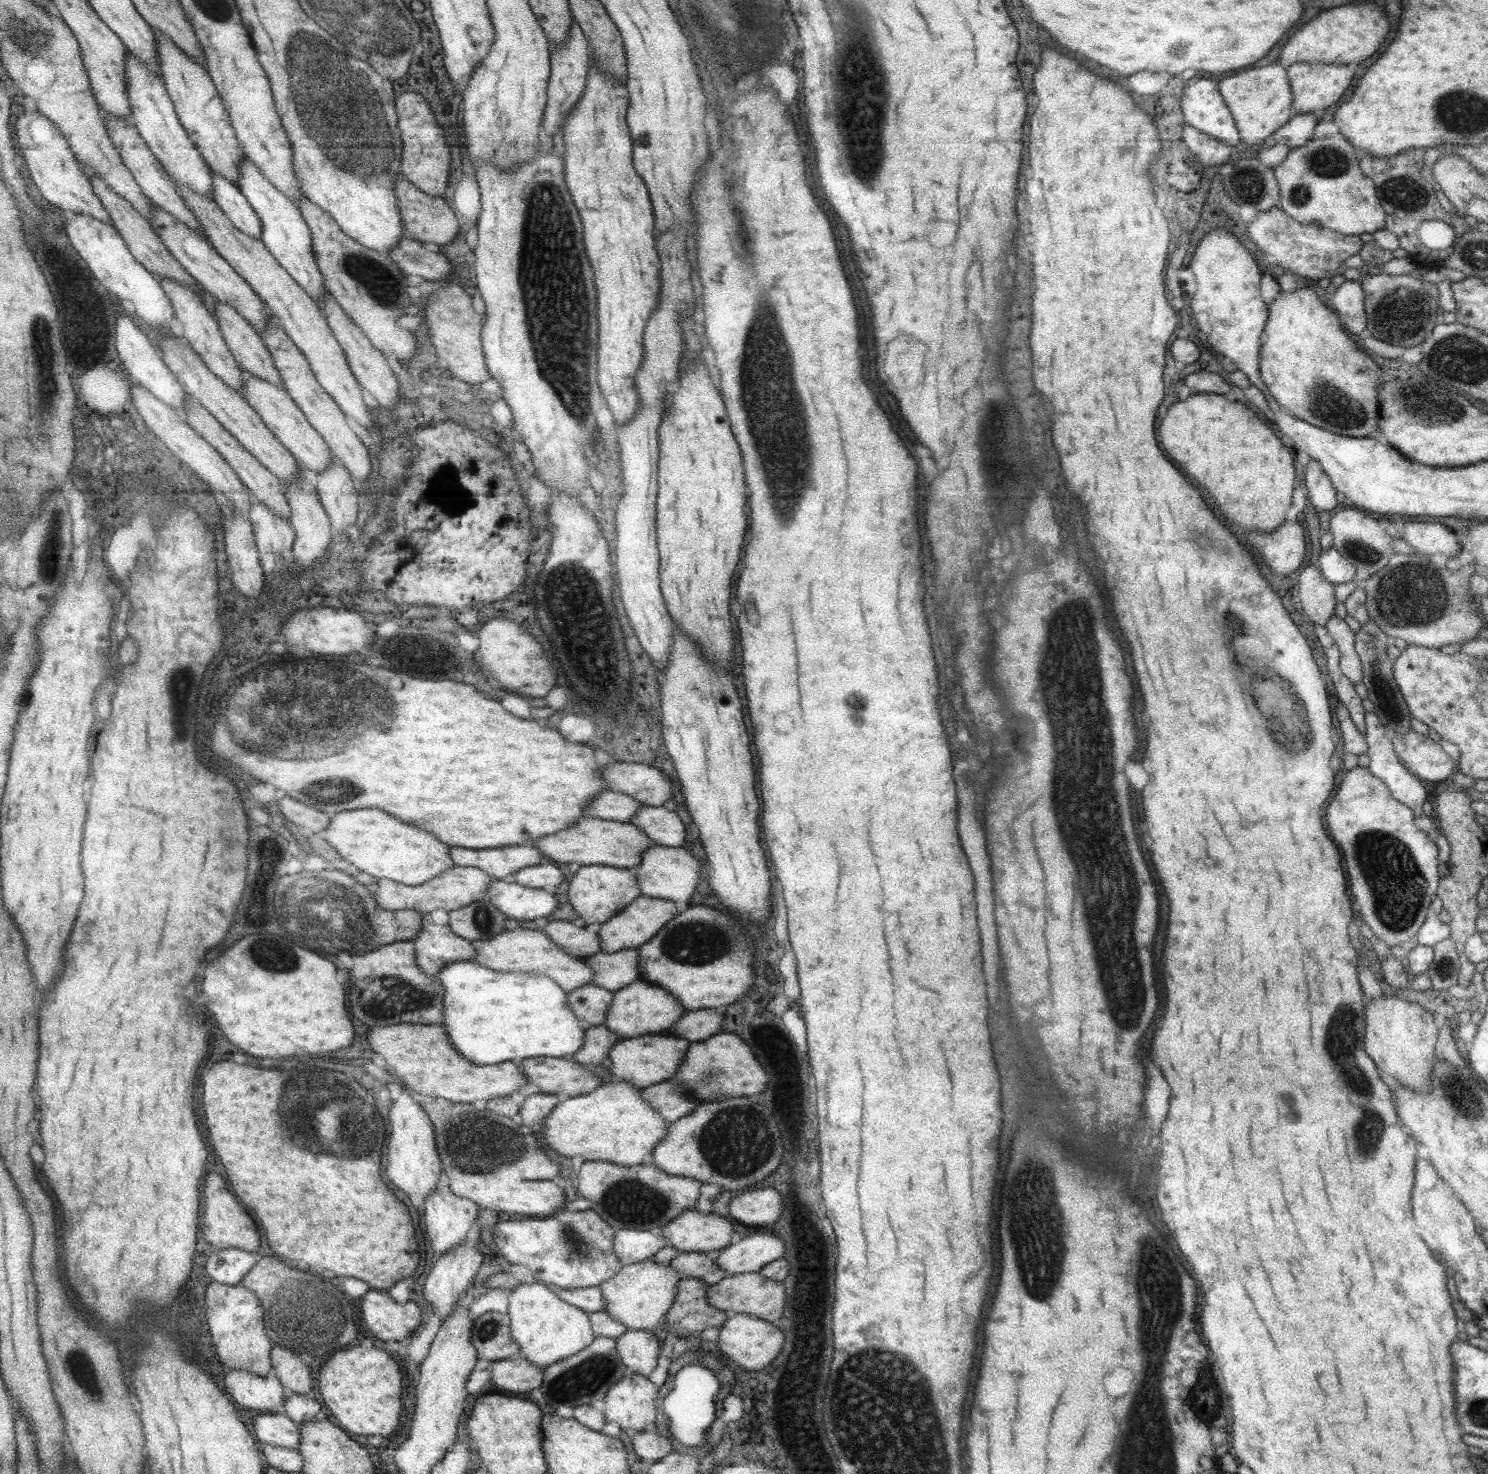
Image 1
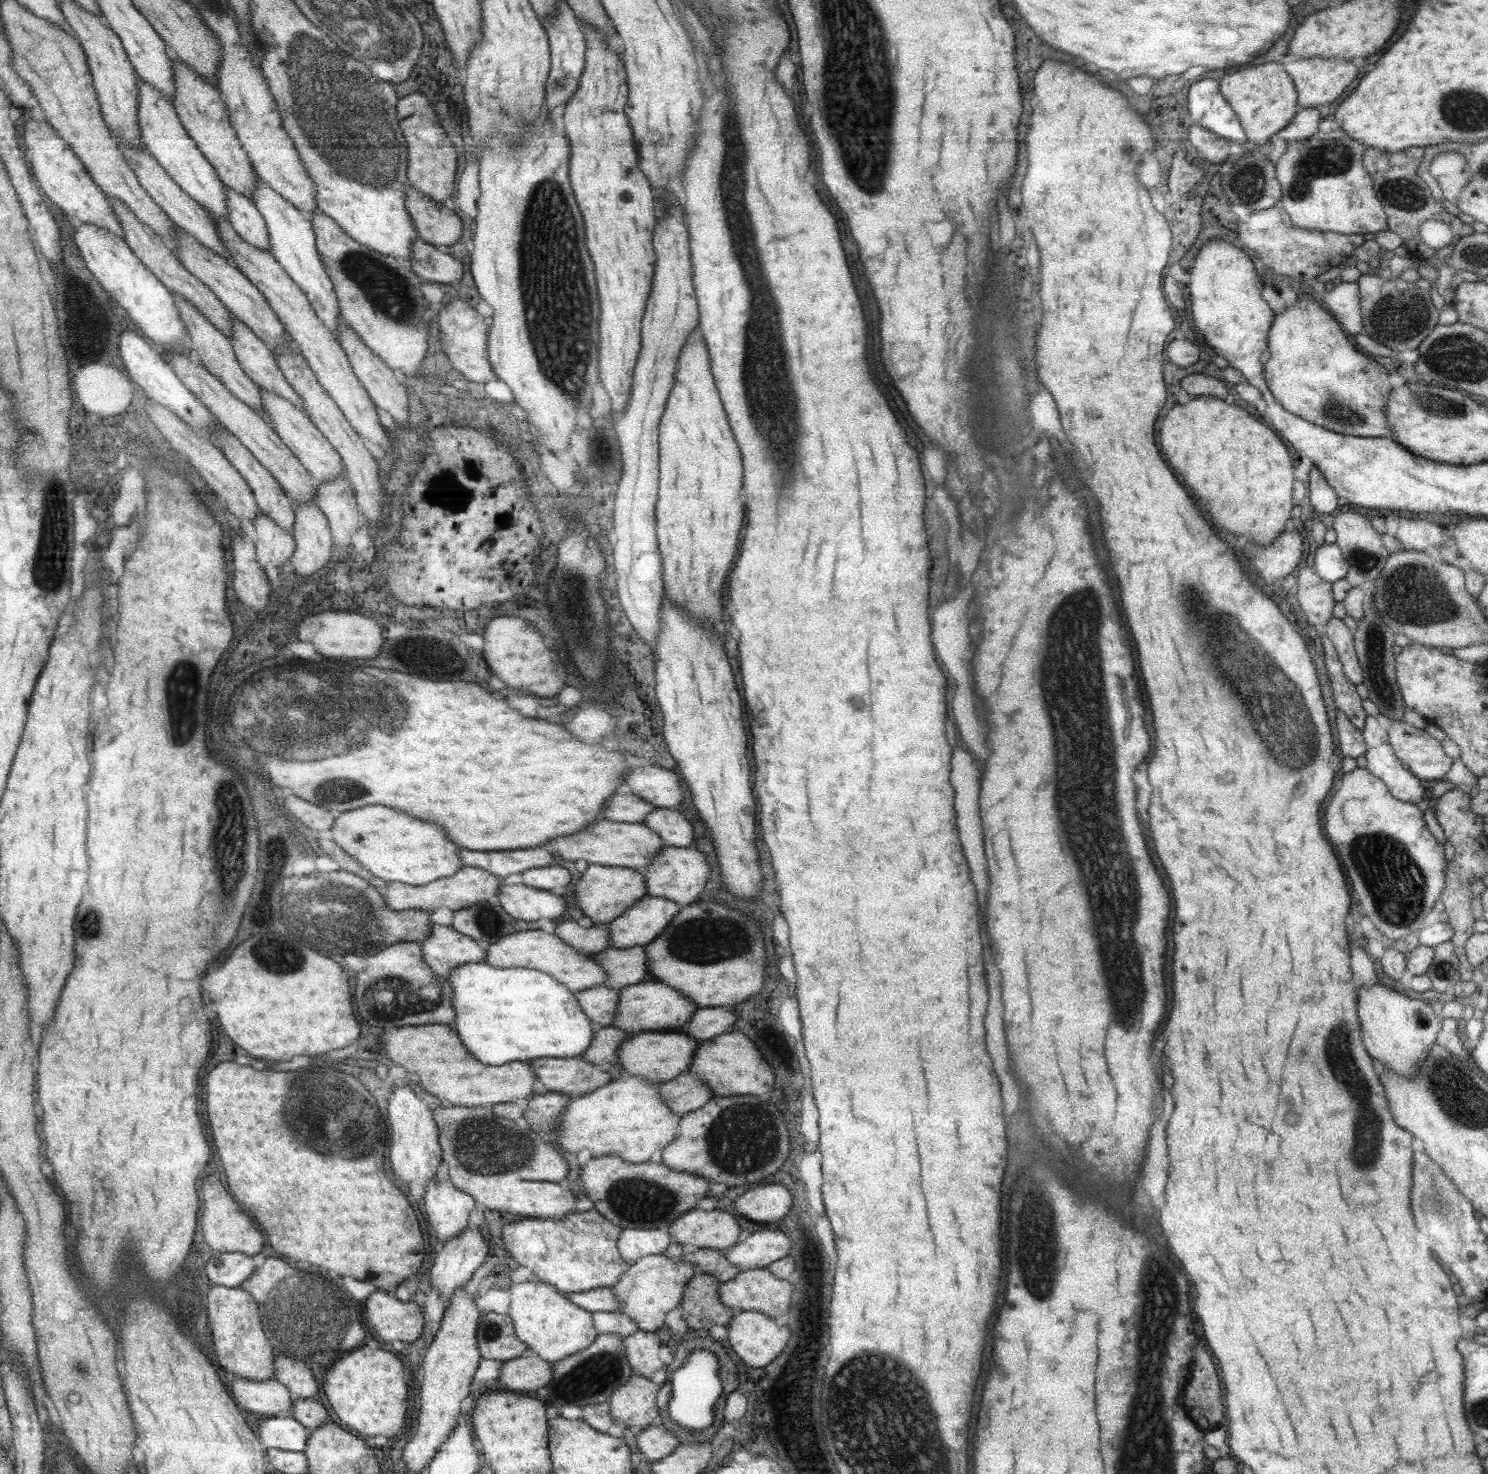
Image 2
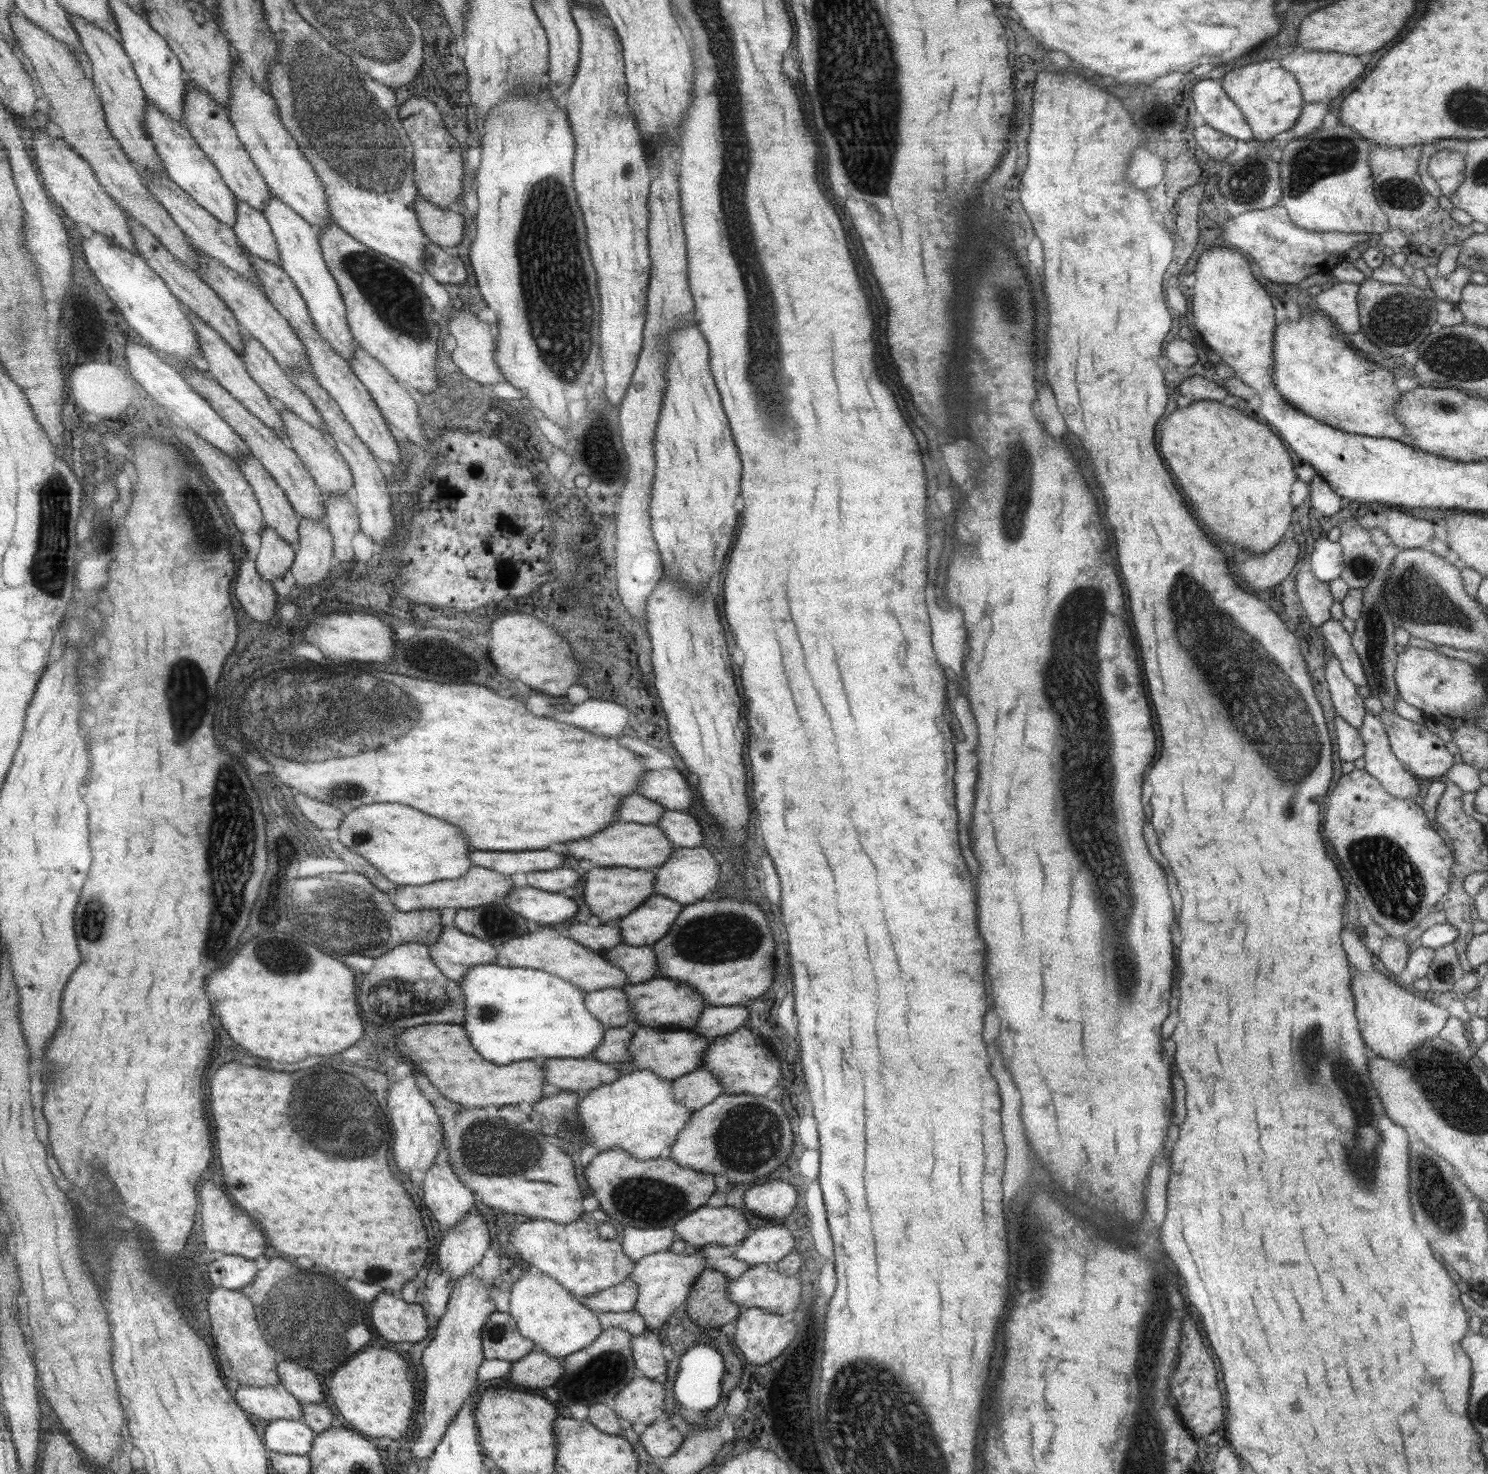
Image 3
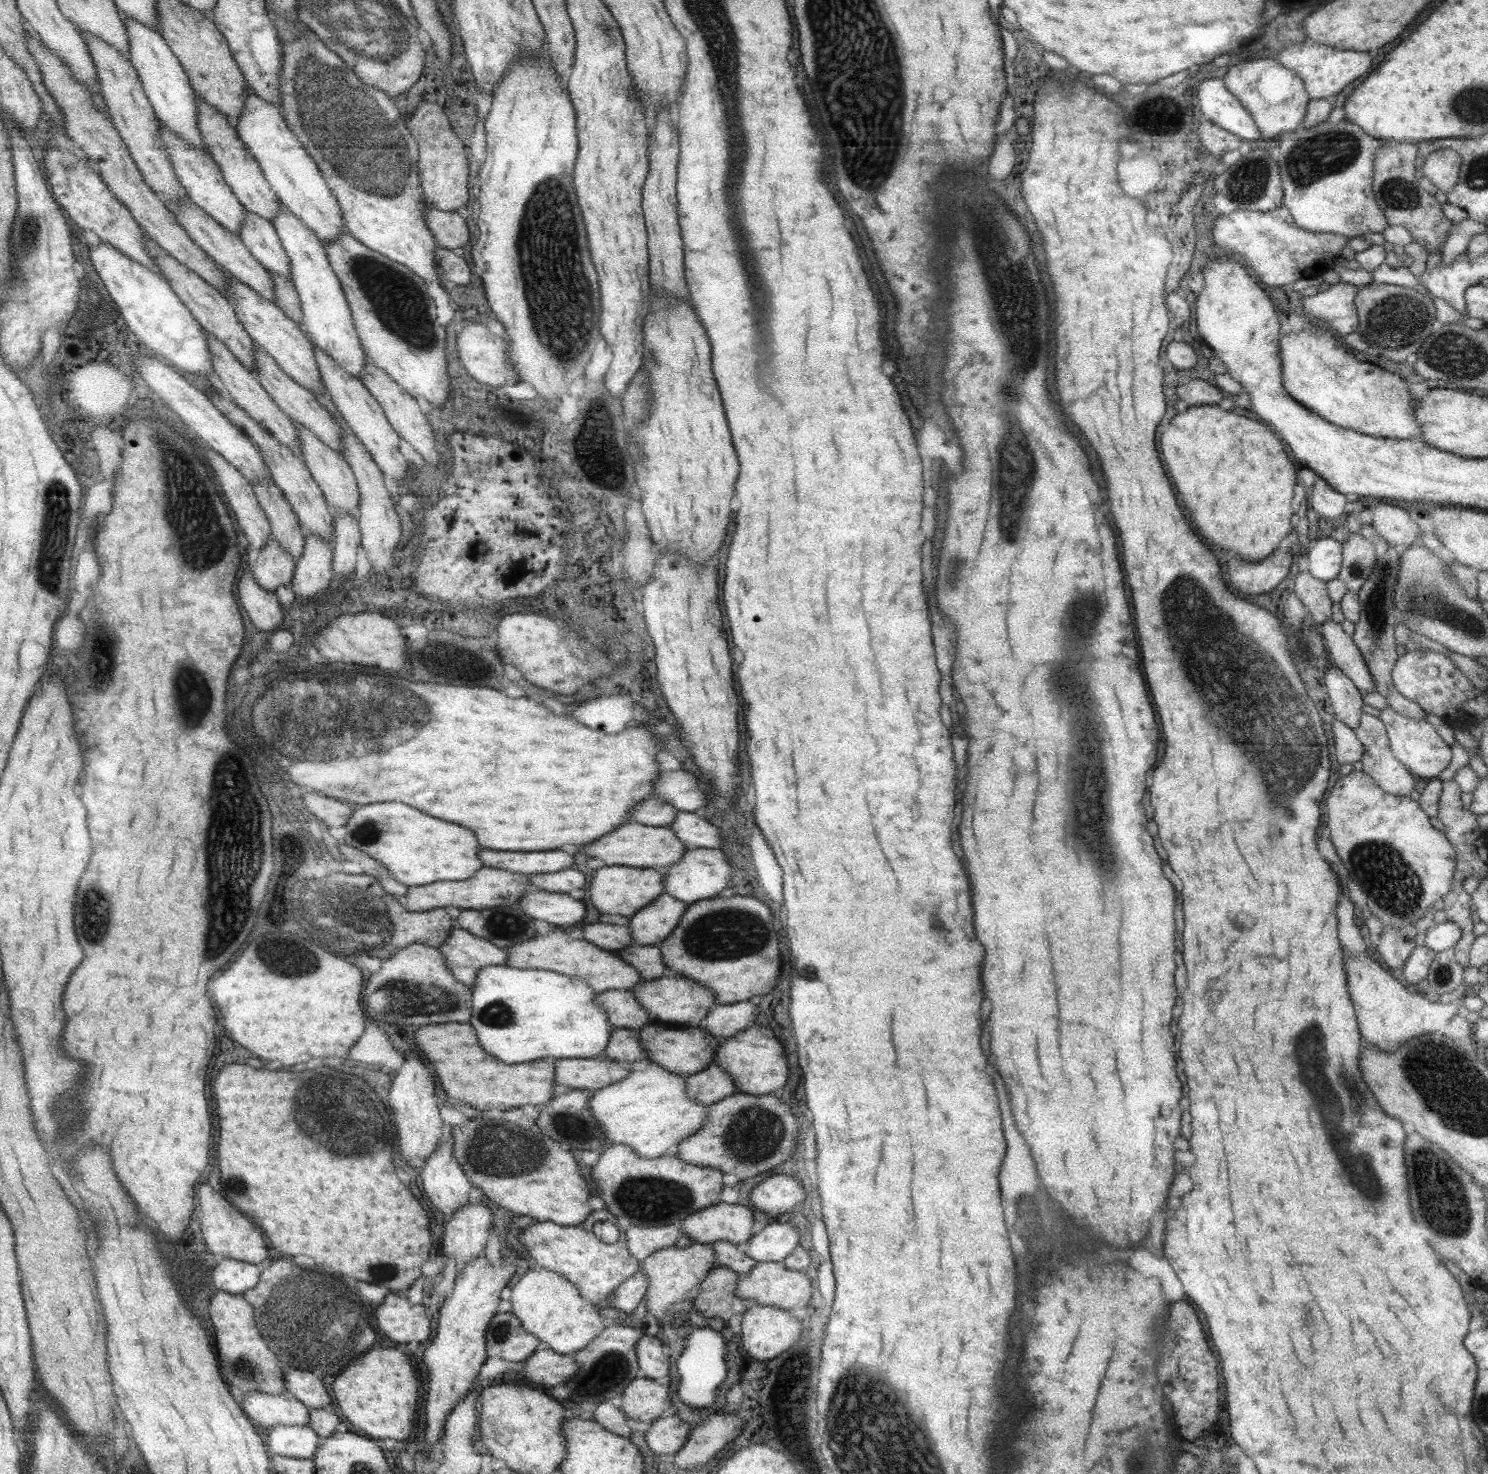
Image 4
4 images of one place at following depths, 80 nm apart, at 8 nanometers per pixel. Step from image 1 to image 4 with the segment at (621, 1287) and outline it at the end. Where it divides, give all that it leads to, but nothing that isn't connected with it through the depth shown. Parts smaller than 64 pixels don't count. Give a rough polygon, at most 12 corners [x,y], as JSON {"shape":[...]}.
{"shape":[[710,1244],[662,1248],[640,1262],[657,1322],[715,1264]]}

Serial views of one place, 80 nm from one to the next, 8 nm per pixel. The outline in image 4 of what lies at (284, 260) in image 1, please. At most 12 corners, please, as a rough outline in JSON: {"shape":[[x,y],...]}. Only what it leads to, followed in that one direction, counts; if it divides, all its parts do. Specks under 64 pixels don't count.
{"shape":[[283,206],[273,225],[307,338],[347,375],[367,362],[323,242]]}

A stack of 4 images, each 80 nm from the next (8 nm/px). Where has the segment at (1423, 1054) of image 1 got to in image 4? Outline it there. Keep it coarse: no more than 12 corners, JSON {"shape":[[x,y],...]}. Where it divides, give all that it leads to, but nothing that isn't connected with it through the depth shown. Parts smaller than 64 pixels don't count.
{"shape":[[1367,953],[1345,954],[1364,1044],[1393,1052],[1439,1030],[1457,1004],[1433,1004]]}

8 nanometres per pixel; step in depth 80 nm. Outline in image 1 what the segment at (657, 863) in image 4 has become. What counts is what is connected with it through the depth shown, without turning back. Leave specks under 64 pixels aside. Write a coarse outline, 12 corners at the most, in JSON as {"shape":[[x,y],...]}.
{"shape":[[583,814],[531,844],[555,864],[631,869],[652,843],[629,822]]}

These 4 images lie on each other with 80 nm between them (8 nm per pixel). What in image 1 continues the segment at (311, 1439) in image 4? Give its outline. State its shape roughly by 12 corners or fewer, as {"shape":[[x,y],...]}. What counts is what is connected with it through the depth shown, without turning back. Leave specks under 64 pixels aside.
{"shape":[[281,1411],[259,1413],[259,1444],[299,1448],[299,1424]]}

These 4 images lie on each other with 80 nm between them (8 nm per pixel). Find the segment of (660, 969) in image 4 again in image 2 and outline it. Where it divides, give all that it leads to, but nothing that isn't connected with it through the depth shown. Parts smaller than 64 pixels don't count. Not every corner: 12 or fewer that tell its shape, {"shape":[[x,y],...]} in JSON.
{"shape":[[643,946],[607,947],[590,956],[618,991],[652,980]]}

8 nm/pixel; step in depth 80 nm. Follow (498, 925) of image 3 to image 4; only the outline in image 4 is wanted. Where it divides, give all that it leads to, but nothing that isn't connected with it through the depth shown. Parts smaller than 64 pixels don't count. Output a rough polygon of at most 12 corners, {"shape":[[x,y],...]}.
{"shape":[[516,905],[461,909],[457,927],[502,949],[535,936]]}

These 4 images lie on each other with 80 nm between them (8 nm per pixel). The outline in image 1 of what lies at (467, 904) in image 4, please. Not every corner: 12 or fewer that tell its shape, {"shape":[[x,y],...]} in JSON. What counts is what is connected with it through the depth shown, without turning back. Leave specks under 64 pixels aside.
{"shape":[[453,865],[417,886],[379,878],[378,908],[424,914],[484,900],[494,879]]}

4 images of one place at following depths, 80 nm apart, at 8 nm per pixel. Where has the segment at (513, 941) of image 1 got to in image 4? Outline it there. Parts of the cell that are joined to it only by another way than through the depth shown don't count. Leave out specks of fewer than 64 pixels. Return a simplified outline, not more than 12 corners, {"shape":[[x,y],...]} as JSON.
{"shape":[[572,934],[519,941],[505,965],[574,976],[595,993],[629,989],[639,973]]}

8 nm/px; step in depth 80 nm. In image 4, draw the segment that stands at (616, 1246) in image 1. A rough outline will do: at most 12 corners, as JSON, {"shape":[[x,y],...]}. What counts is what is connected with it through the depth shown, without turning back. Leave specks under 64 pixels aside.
{"shape":[[631,1225],[627,1252],[641,1262],[674,1246],[679,1228]]}

